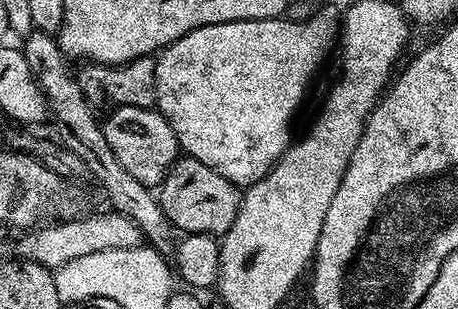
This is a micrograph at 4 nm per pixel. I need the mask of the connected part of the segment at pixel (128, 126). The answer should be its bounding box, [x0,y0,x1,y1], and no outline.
[103,107,179,186]

